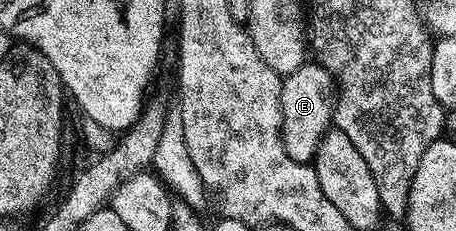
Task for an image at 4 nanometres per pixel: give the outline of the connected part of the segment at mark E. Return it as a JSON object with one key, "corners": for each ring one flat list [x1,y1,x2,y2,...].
{"corners":[[304,61,293,73,282,76,282,80,279,137,285,153,289,153,293,161,310,164,320,139,333,121,333,80,328,71,314,61]]}

